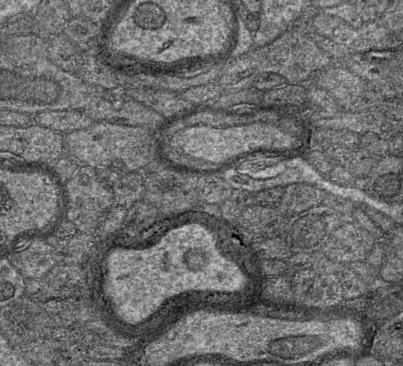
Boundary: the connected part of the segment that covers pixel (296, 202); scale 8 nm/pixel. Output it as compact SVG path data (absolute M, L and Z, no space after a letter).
M290 184L284 188L278 205L288 218L327 201L327 192L309 184Z

